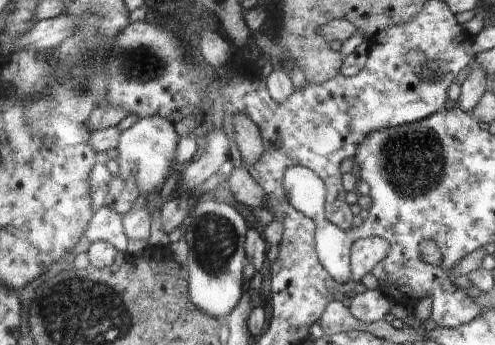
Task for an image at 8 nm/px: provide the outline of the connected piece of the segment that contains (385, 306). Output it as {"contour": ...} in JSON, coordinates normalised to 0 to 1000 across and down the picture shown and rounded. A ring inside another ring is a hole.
{"contour":[[[766,835],[739,841],[711,858],[707,872],[707,907],[719,925],[741,936],[772,928],[780,907],[788,904],[796,872],[790,872]]]}

